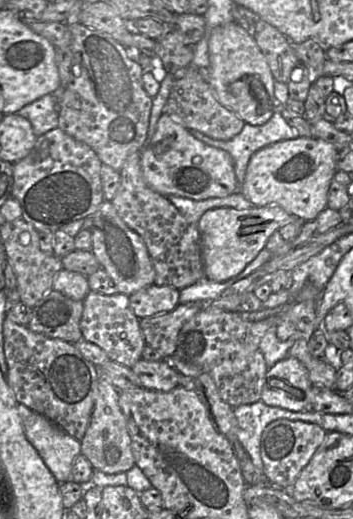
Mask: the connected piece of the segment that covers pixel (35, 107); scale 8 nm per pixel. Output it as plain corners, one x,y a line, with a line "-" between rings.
52,94
40,97
21,108
16,114
26,118
31,123
33,132
37,137
58,127
57,99

